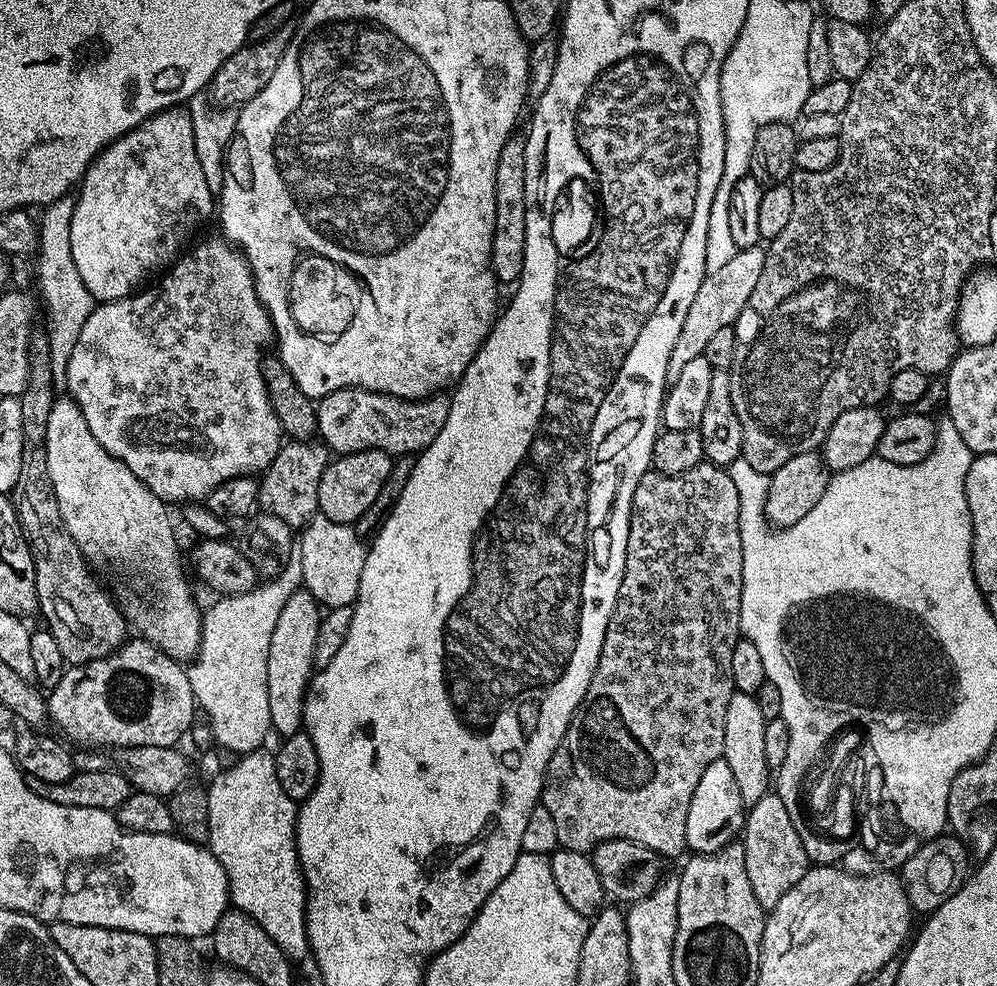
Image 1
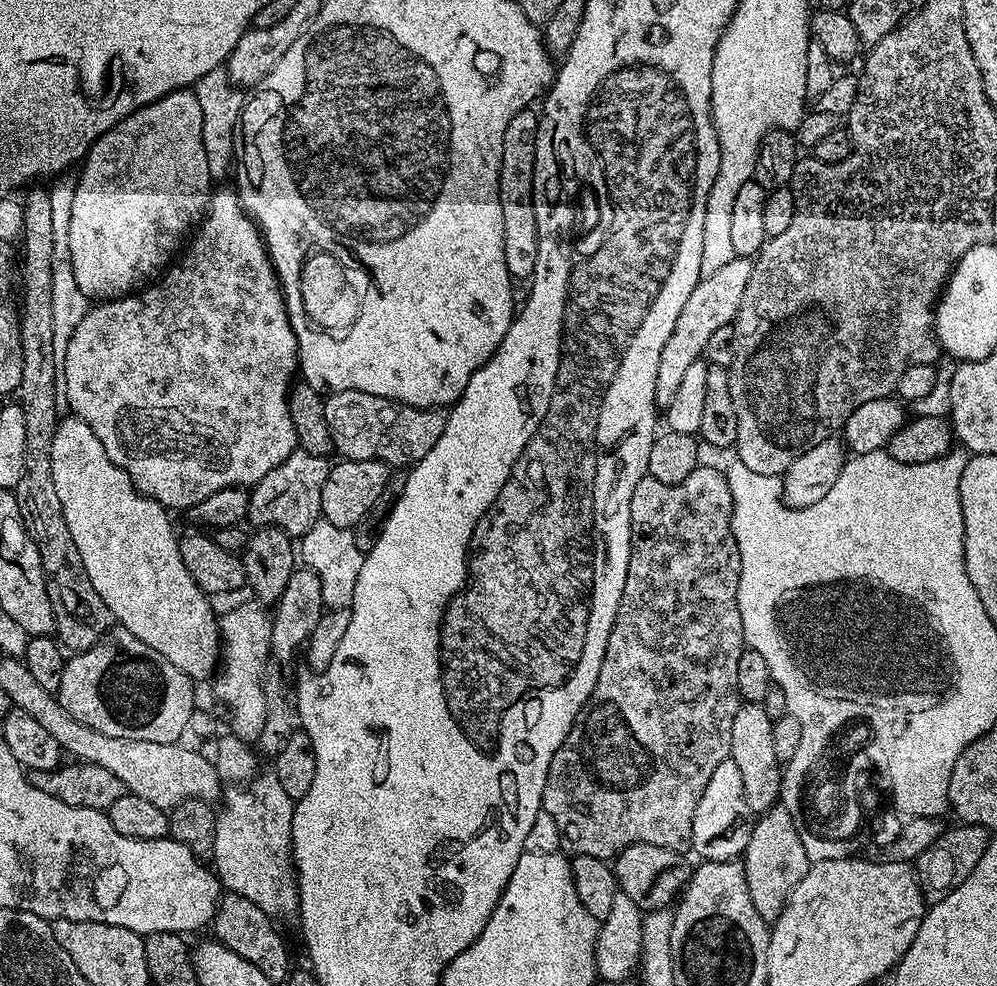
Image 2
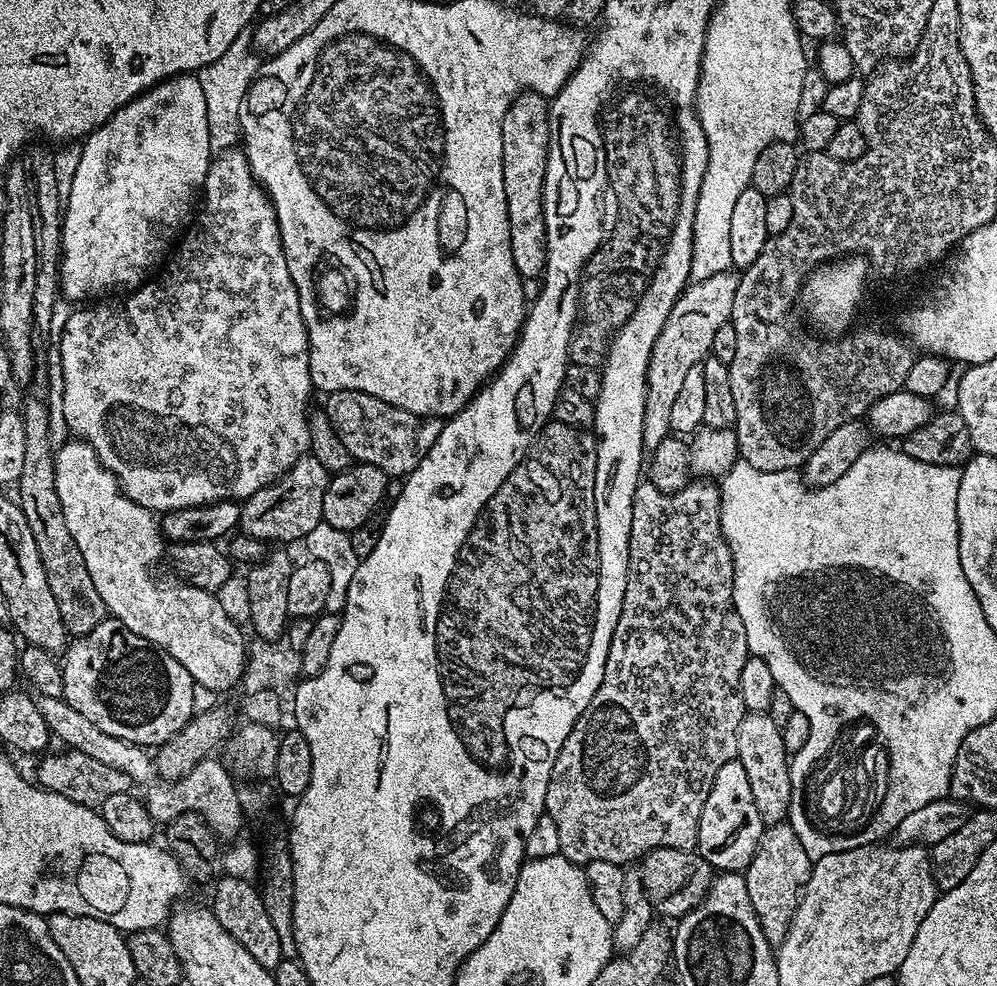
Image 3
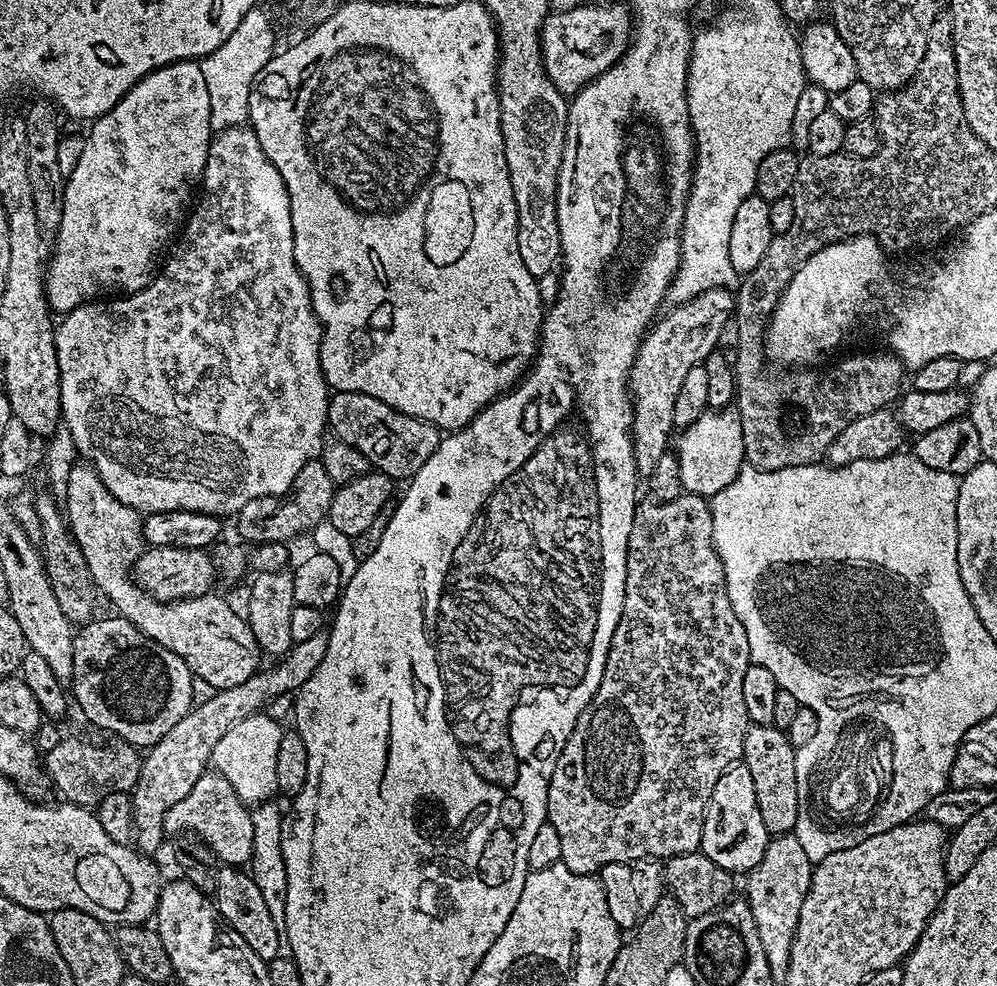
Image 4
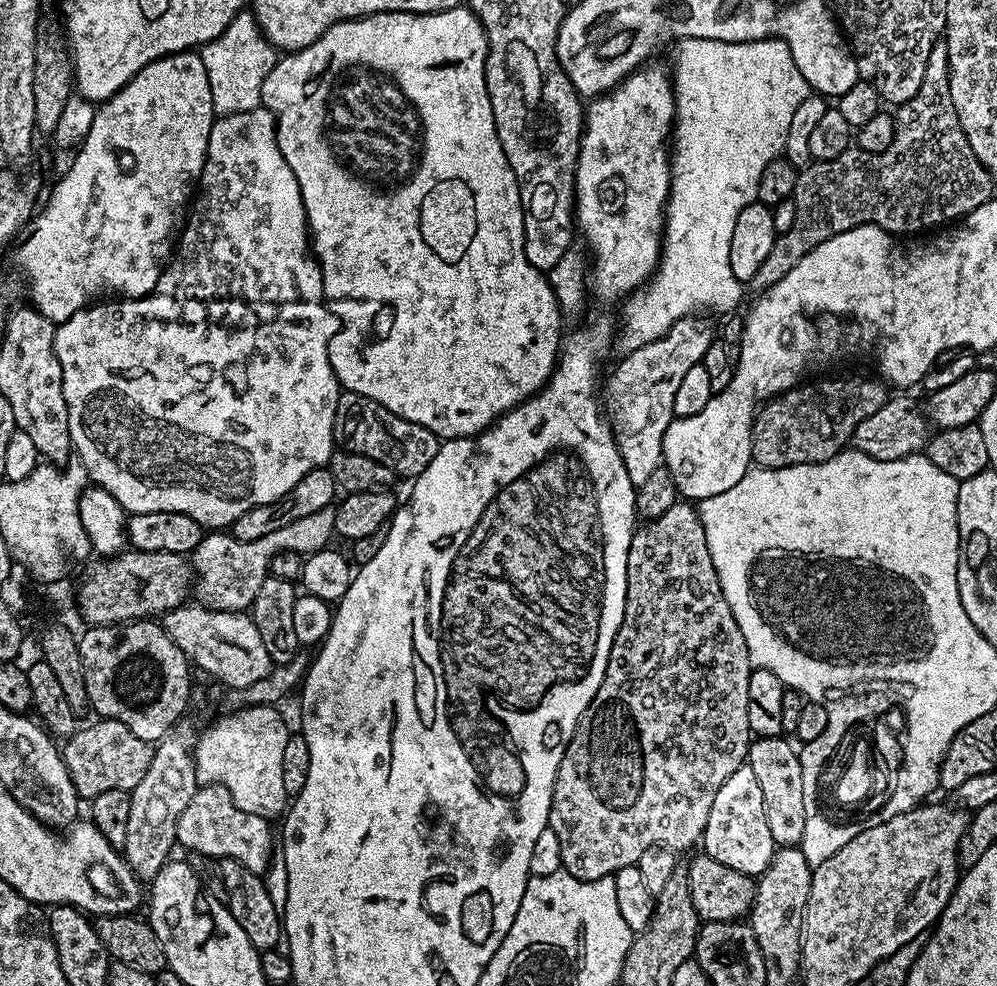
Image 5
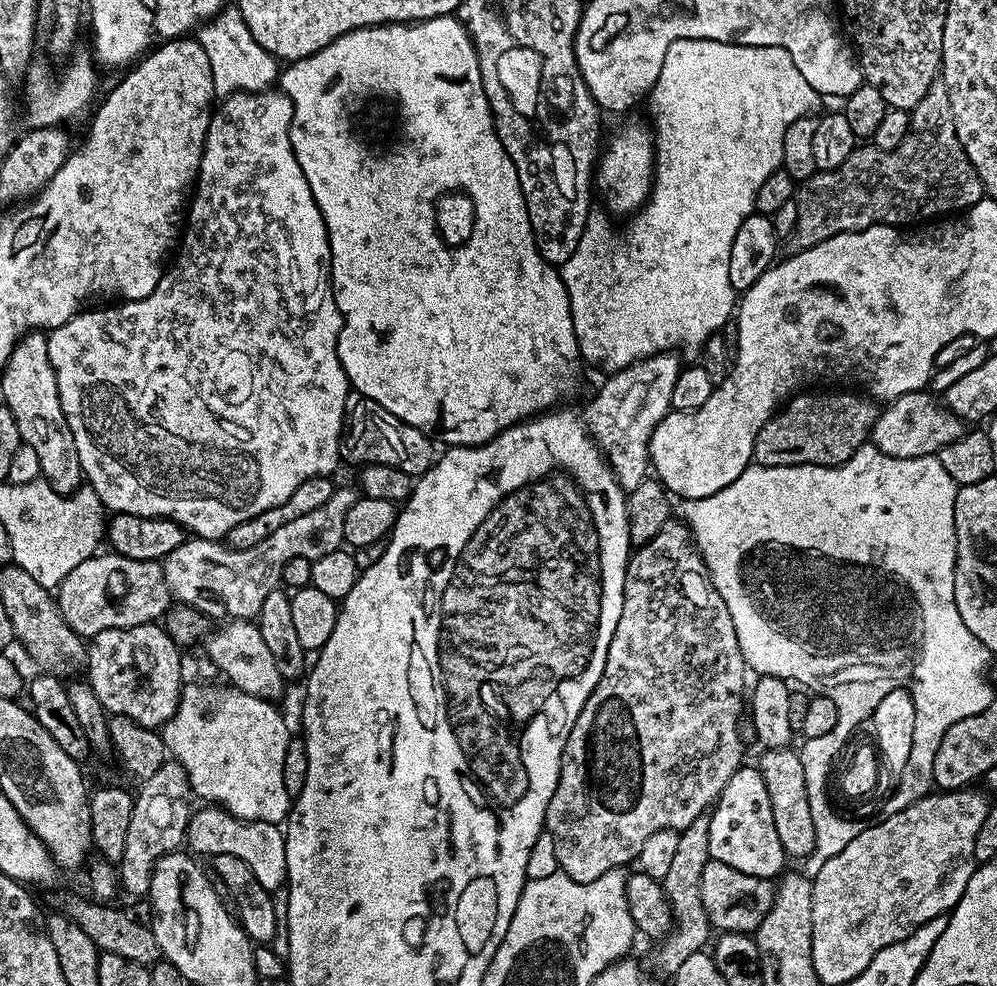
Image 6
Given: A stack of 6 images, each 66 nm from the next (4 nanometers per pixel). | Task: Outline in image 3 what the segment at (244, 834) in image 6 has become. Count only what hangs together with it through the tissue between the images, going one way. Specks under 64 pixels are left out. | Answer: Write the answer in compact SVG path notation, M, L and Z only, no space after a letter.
M216 758L207 760L199 760L189 772L185 772L183 777L175 782L164 782L168 784L152 784L148 788L148 796L146 795L146 803L153 820L157 822L167 822L178 818L178 814L183 812L198 812L200 817L207 822L217 837L236 836L240 832L240 827L244 824L246 813L242 803L242 792L236 789L236 784L232 781L232 776L228 773L228 768L224 764L219 764Z

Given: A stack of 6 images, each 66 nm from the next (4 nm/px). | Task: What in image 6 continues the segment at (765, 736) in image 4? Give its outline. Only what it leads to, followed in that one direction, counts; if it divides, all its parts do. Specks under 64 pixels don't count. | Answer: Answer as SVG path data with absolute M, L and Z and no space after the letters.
M791 747L770 748L758 761L762 782L766 782L766 794L770 794L770 810L774 814L774 830L778 830L778 842L782 842L785 857L809 856L816 851L814 818L810 815L810 798L806 794L806 770L804 756L792 752Z

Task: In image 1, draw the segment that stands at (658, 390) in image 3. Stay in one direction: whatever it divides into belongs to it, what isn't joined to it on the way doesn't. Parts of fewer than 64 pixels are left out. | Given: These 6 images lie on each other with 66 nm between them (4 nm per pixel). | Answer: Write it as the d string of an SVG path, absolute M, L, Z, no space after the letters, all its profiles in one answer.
M760 246L741 248L734 258L730 258L730 262L726 262L726 266L722 266L722 270L708 272L705 275L698 294L694 298L694 306L690 306L690 314L686 316L686 322L682 324L682 334L678 336L678 342L674 344L674 354L670 356L668 367L669 381L678 378L678 374L682 374L682 369L692 359L704 354L710 338L714 338L718 330L735 325L738 314L742 314L742 306L746 306L754 286L758 286L765 255L765 249Z

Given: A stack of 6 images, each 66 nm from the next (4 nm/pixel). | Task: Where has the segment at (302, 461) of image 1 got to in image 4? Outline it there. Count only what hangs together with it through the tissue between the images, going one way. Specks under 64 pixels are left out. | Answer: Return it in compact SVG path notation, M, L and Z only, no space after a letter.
M317 458L306 462L302 470L298 470L298 478L281 496L267 496L254 498L254 502L246 502L242 510L238 510L234 517L236 532L249 545L264 543L292 542L295 536L311 533L316 524L328 518L330 502L334 498L337 484L332 481L330 474L326 474L326 466Z

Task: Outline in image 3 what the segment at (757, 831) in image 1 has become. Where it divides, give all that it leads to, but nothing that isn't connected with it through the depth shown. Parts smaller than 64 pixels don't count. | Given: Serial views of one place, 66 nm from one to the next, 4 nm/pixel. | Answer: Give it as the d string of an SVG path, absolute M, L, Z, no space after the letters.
M767 825L758 842L758 850L748 863L743 873L746 890L750 890L750 902L754 906L754 914L762 926L762 934L766 934L766 942L779 946L790 930L790 922L794 918L796 908L800 904L800 893L808 884L808 875L812 873L813 861L806 854L802 842L798 842L798 834L794 834L792 825Z

